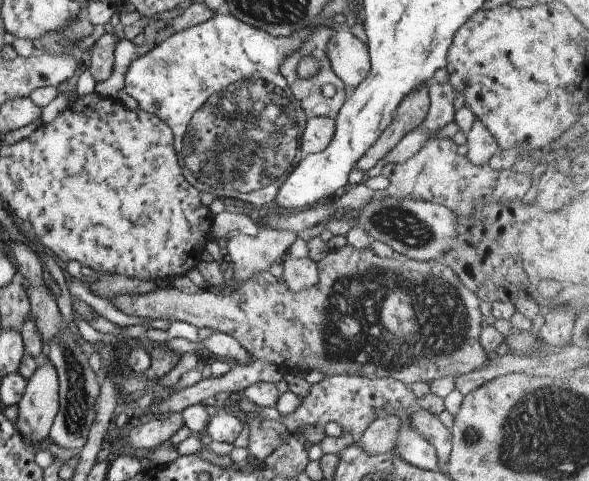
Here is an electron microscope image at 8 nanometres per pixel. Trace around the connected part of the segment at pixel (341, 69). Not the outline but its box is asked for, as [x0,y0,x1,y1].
[326,28,369,86]

